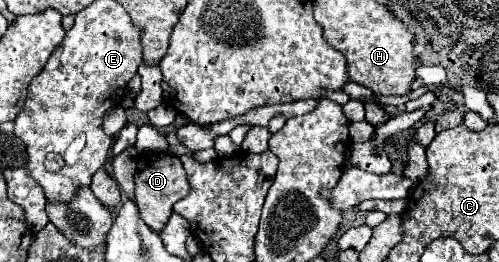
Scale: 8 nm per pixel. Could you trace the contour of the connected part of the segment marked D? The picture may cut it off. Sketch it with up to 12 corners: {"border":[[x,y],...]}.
{"border":[[138,156],[136,206],[160,232],[190,186],[178,156]]}

